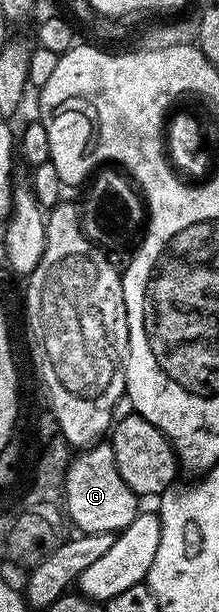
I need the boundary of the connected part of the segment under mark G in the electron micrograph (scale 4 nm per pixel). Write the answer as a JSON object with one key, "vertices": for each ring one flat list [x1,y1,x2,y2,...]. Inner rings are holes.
{"vertices":[[99,440,79,449,70,458,66,467,64,514,74,521,75,531,83,534,112,532,117,535,119,530,128,528,128,524,138,518,138,502,139,495,134,494,124,480,120,480,120,468,116,468,116,456,109,441]]}

